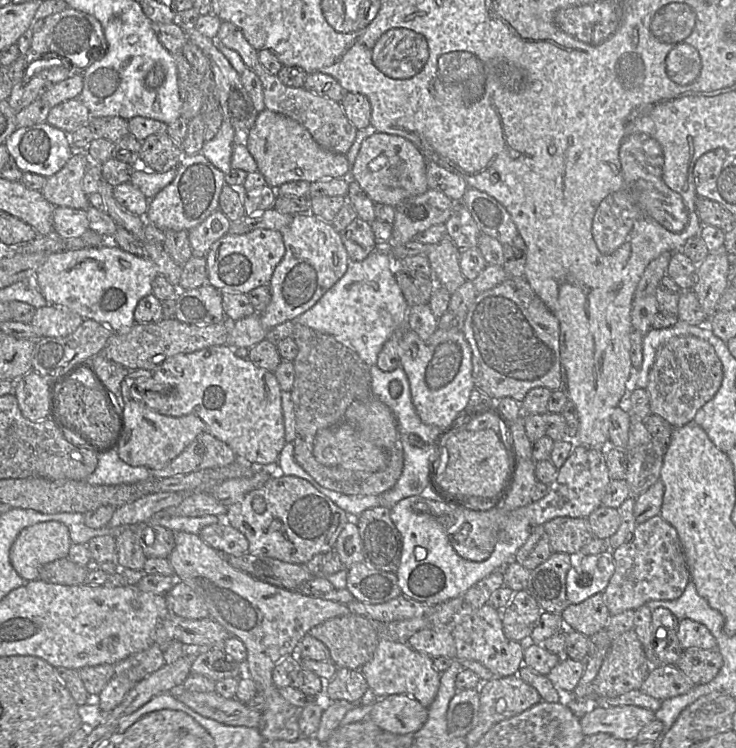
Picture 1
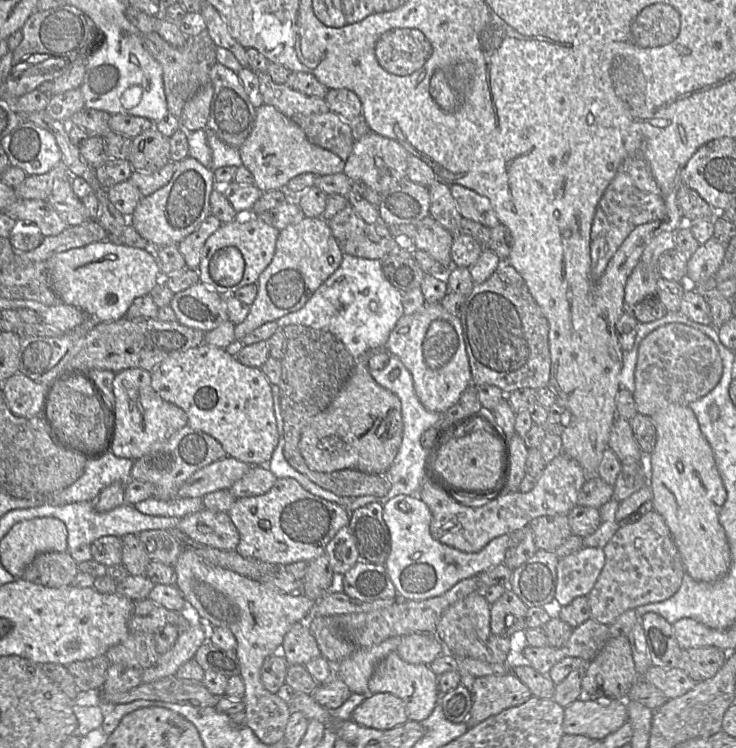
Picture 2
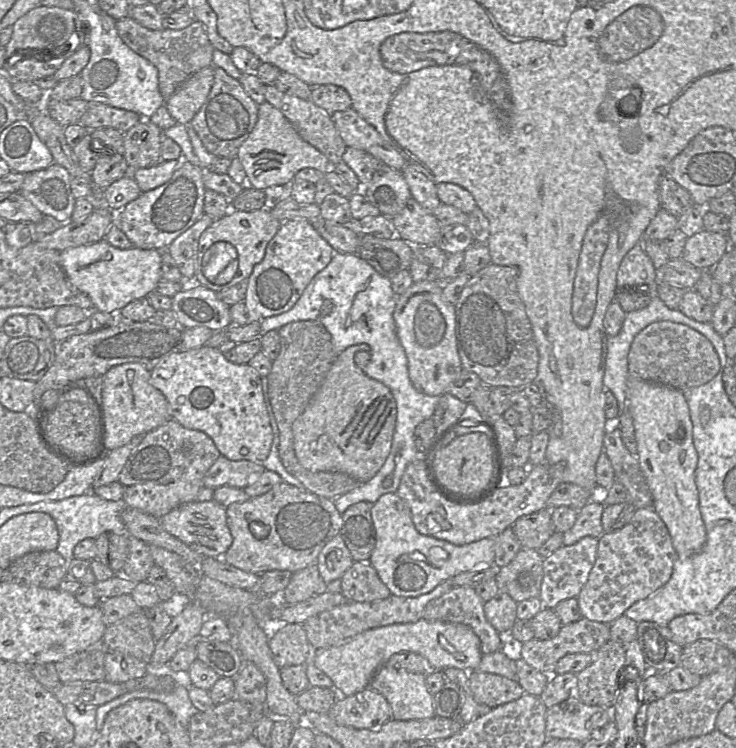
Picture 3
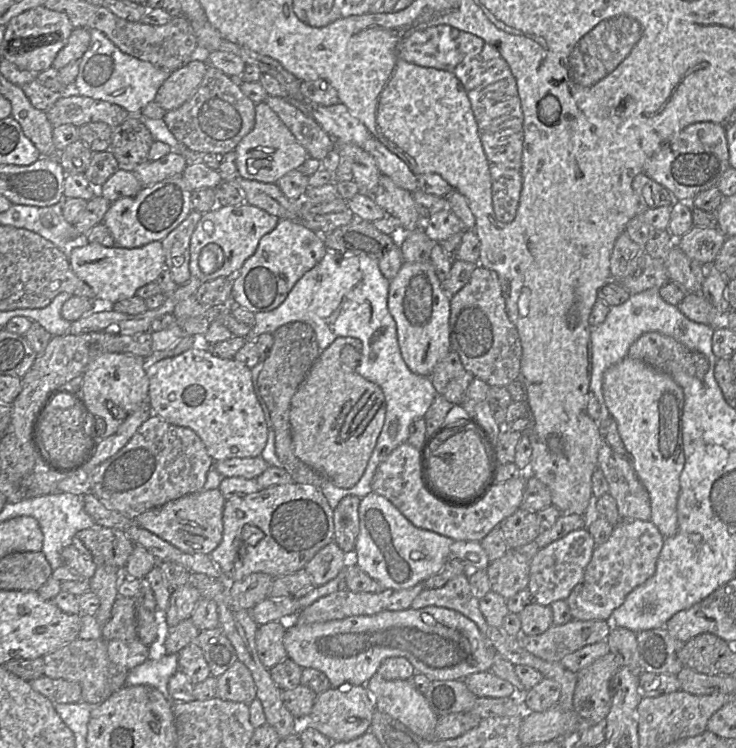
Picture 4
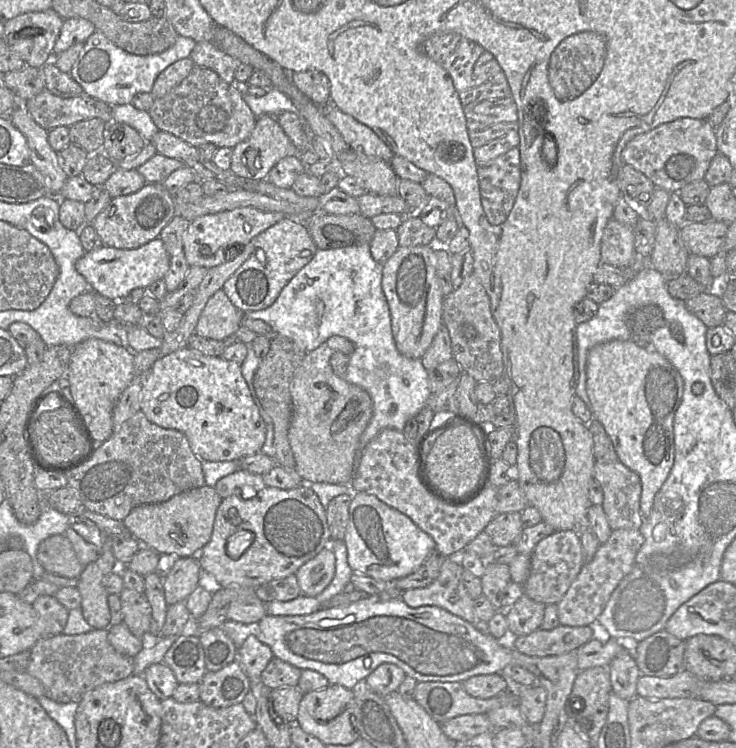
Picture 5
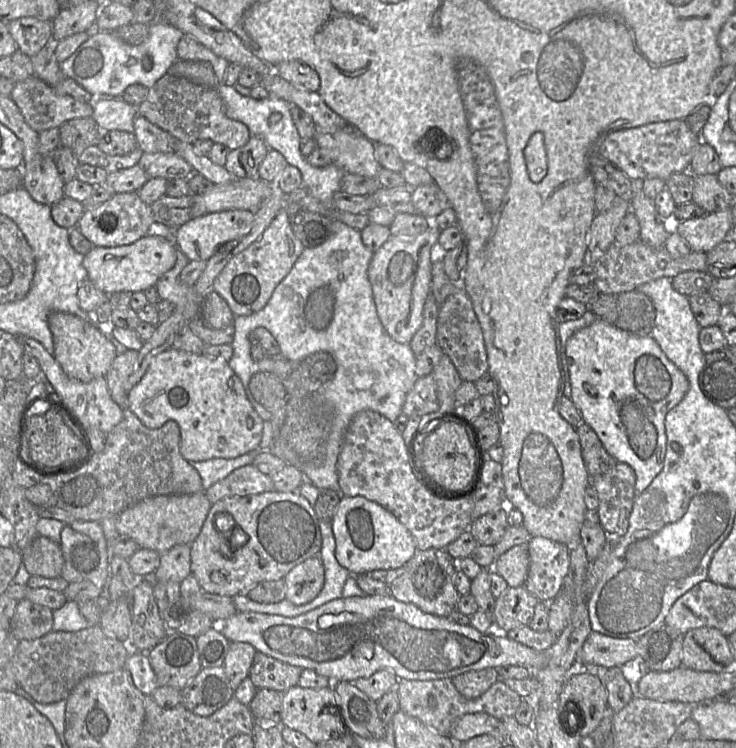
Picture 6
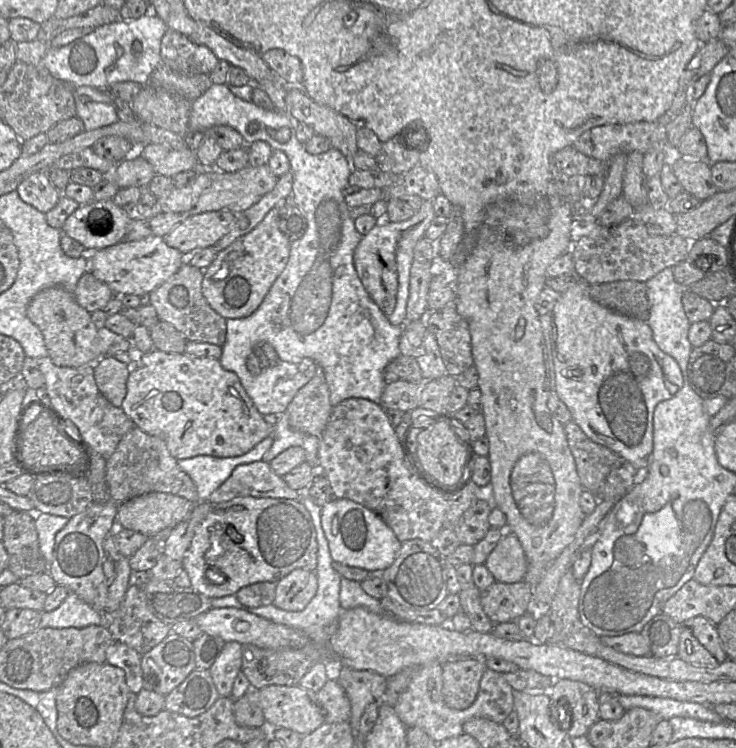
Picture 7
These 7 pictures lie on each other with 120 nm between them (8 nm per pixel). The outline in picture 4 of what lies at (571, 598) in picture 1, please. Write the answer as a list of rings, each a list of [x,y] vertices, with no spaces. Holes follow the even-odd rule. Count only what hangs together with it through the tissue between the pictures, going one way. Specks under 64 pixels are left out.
[[[585,528],[571,531],[563,538],[541,548],[529,562],[527,589],[530,591],[534,602],[542,606],[550,606],[554,601],[566,600],[582,579],[594,548],[594,539]]]

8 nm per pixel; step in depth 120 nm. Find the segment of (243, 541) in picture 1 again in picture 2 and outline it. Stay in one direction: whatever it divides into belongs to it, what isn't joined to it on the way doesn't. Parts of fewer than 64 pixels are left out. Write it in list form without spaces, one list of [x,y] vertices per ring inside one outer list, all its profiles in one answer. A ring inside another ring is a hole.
[[[203,508],[181,517],[178,529],[193,541],[222,550],[234,551],[240,541],[227,512]]]

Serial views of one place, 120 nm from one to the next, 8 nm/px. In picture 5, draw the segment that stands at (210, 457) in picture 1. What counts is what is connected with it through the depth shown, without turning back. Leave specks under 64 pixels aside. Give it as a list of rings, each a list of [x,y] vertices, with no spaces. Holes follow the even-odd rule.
[[[139,411],[103,443],[86,464],[65,474],[68,485],[87,510],[122,521],[130,511],[143,504],[161,503],[184,491],[205,485],[202,460],[191,449],[187,437],[175,429],[165,429],[152,423]]]

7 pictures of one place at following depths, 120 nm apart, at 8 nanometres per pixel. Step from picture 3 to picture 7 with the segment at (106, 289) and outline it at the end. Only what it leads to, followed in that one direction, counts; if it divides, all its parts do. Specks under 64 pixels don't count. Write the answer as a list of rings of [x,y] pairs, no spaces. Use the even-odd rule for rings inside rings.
[[[149,236],[138,241],[122,241],[117,245],[88,253],[89,271],[107,284],[115,295],[150,294],[187,261],[187,257],[175,248],[167,245],[164,237]]]

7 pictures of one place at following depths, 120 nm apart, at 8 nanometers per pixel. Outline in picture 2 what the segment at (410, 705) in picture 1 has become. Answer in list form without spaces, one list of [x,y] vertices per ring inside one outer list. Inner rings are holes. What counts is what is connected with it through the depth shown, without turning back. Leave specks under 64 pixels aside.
[[[391,693],[367,694],[352,712],[355,723],[378,730],[389,730],[408,721],[404,703]]]

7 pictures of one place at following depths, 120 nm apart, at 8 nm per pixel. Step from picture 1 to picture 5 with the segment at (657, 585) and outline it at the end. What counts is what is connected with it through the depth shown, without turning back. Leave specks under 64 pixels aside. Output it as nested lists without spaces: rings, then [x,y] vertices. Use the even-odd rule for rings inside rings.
[[[639,529],[612,530],[608,540],[601,544],[592,560],[582,567],[576,579],[557,604],[558,618],[562,626],[587,626],[597,624],[613,591],[631,572],[636,555],[644,542]]]

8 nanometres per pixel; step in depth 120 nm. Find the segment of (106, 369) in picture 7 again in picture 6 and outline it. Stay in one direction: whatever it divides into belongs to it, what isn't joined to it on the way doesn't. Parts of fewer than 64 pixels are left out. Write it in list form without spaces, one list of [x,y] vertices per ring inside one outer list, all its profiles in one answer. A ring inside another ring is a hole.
[[[128,349],[118,355],[105,376],[111,397],[122,410],[129,408],[129,397],[125,391],[125,384],[135,370],[138,353],[136,350]]]

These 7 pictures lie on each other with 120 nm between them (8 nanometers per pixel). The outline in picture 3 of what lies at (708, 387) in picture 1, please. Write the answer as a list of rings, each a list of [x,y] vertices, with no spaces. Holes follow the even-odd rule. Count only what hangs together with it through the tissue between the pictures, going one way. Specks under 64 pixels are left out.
[[[671,321],[654,322],[645,327],[635,336],[628,354],[629,378],[680,391],[706,384],[719,370],[719,357],[711,342],[691,327]]]

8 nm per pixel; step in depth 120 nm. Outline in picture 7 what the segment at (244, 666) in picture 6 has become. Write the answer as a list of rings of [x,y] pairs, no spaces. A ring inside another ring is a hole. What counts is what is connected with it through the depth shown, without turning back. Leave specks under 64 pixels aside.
[[[236,641],[226,642],[208,669],[220,697],[231,697],[234,681],[242,668],[242,647]]]

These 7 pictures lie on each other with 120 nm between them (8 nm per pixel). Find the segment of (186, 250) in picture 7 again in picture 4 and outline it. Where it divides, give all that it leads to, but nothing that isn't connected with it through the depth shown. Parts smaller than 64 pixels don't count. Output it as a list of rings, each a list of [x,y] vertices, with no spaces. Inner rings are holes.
[[[244,203],[236,206],[216,206],[204,213],[190,240],[190,273],[202,283],[220,277],[235,276],[244,262],[252,256],[260,239],[270,233],[279,218],[266,211]]]

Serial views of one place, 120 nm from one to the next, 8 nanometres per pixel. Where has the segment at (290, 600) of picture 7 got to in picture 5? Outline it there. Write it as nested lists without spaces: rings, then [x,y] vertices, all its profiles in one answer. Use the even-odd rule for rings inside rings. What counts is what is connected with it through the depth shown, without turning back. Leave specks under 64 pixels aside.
[[[329,548],[302,565],[295,576],[302,595],[315,597],[322,593],[335,575],[335,555]]]

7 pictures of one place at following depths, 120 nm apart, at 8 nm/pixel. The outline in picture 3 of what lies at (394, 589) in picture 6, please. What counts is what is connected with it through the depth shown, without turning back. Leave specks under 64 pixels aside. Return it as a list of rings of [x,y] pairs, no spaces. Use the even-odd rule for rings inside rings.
[[[454,587],[442,596],[431,600],[423,611],[429,621],[461,623],[469,626],[479,637],[483,655],[502,649],[505,637],[487,621],[484,603],[475,589]]]

